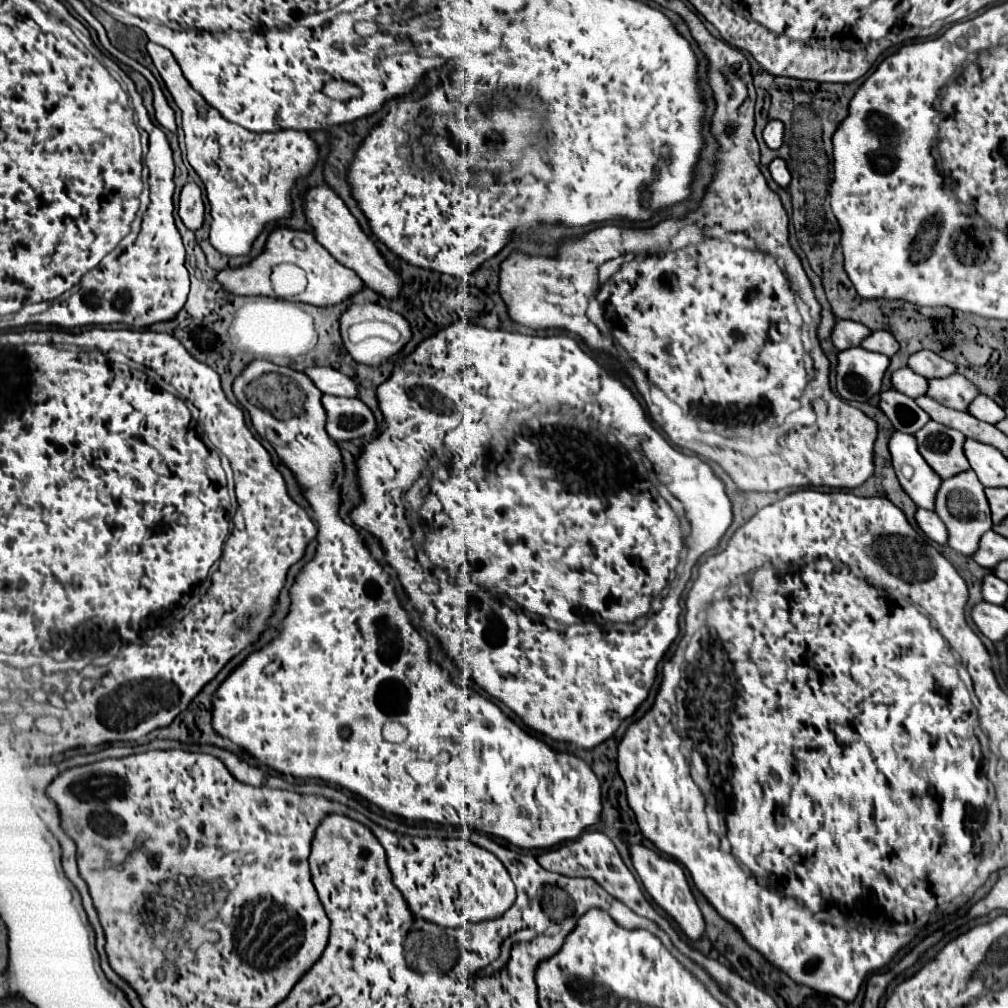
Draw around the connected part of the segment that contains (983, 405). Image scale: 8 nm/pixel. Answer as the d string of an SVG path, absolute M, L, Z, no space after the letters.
M979 395L971 405L969 405L969 413L981 421L987 421L987 423L999 423L1001 419L1005 419L1005 411L993 403L991 397L985 397L985 395Z

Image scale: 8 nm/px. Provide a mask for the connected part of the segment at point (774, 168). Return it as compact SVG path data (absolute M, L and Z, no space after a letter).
M781 157L773 159L771 165L769 165L769 169L771 169L773 179L775 179L781 187L787 187L787 185L789 185L789 181L791 181L791 173L789 173L789 169L787 169L785 159L781 159Z

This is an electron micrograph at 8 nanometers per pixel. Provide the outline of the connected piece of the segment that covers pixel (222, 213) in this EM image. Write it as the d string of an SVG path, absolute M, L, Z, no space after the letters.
M147 43L147 51L183 113L187 159L201 177L211 203L211 245L227 257L251 253L255 239L267 223L293 215L291 189L295 187L295 181L313 173L313 159L319 161L319 145L307 131L253 133L235 123L227 123L227 119L211 109L187 79L183 79L181 67L167 49Z

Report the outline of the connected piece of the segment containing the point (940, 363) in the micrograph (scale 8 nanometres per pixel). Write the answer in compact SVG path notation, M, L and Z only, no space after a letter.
M917 351L909 357L909 369L915 373L933 379L933 377L947 377L955 373L955 363L947 363L947 359L941 359L933 351Z

